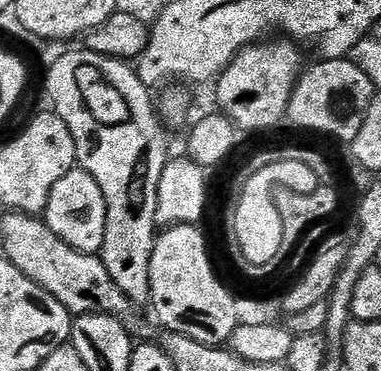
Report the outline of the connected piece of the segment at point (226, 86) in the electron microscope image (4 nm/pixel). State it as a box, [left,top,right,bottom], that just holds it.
[217,40,303,131]

